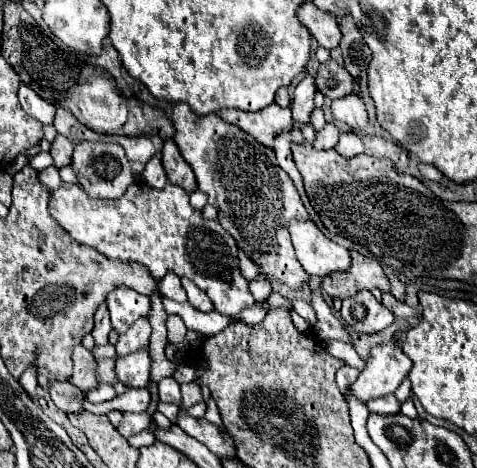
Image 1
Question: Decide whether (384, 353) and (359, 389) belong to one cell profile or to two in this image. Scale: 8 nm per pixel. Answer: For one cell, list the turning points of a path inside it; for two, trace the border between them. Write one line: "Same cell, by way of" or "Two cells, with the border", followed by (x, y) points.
Same cell, by way of (374, 374)

